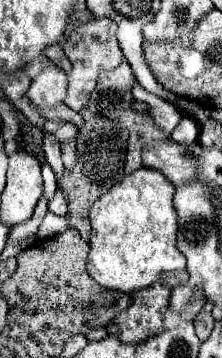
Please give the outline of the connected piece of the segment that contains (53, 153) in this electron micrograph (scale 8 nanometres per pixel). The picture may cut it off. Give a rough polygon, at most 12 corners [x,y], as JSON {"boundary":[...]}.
{"boundary":[[44,136],[44,156],[56,178],[64,172],[60,144]]}

